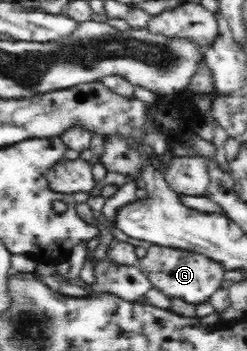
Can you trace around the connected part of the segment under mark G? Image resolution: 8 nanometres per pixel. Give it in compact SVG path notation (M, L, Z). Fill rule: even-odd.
M152 245L138 264L142 272L152 281L152 286L166 297L181 298L193 305L209 299L221 286L226 272L220 264L197 252L158 245Z

